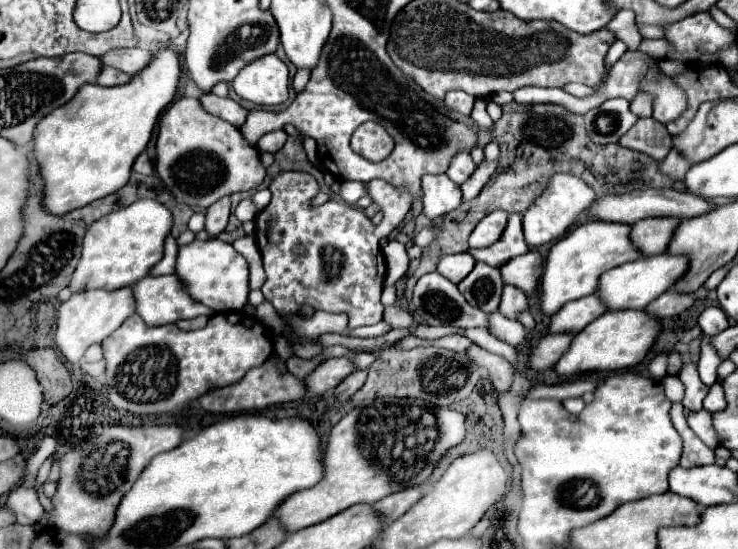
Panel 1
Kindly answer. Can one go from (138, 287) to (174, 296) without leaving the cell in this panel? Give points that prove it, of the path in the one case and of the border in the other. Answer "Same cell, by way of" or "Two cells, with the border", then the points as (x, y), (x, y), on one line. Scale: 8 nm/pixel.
Same cell, by way of (169, 283)

